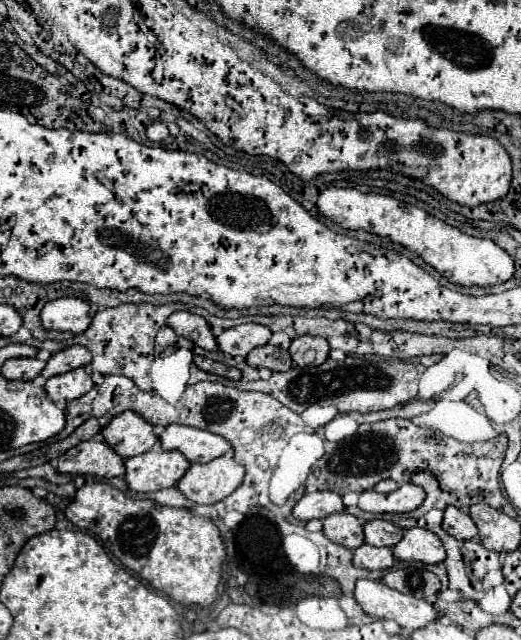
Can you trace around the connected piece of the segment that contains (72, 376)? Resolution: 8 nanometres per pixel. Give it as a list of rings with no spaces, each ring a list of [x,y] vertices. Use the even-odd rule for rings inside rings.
[[[74,369],[56,377],[50,377],[44,385],[48,397],[56,403],[56,405],[64,405],[66,401],[78,399],[84,393],[88,393],[94,387],[90,375],[86,375],[84,369]]]

